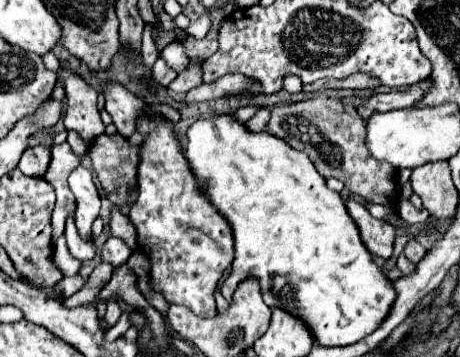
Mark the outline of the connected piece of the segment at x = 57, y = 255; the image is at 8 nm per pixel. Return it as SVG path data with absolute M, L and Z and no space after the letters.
M60 237L54 245L54 257L52 257L54 265L58 267L58 271L62 271L64 277L70 277L70 275L76 275L78 273L78 267L80 267L80 261L74 259L68 249L66 249L66 243L64 243L64 237Z

